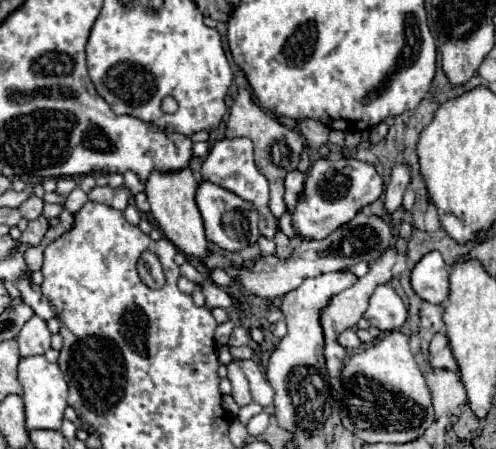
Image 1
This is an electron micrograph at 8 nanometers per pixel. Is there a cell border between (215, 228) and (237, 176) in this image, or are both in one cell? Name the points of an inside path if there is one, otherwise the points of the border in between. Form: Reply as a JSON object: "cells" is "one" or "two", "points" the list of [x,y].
{"cells":"two","points":[[199,180],[213,182],[226,190],[230,190],[236,196],[251,202],[259,214],[259,231],[261,235]]}

